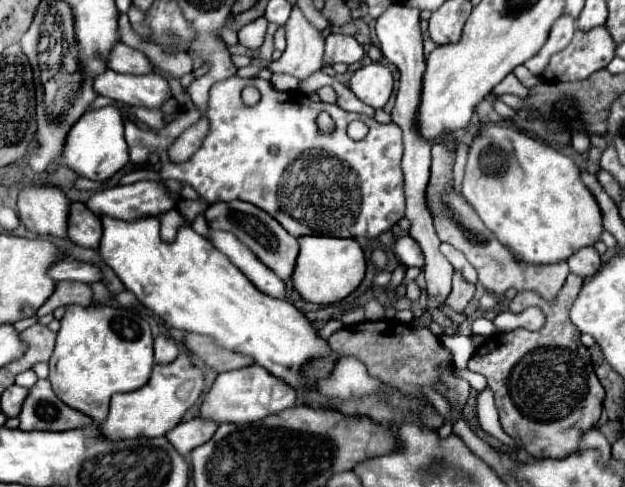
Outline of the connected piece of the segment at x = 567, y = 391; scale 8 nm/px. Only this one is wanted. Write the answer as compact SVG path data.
M574 273L568 275L556 305L540 307L546 315L546 323L540 331L514 329L508 333L494 333L478 345L468 363L470 371L476 371L488 379L488 385L496 397L504 433L508 433L530 457L568 457L578 449L582 435L596 427L602 413L602 403L606 397L604 387L592 369L588 349L580 341L576 349L574 339L580 337L580 331L568 317L582 283L582 277L576 277Z

